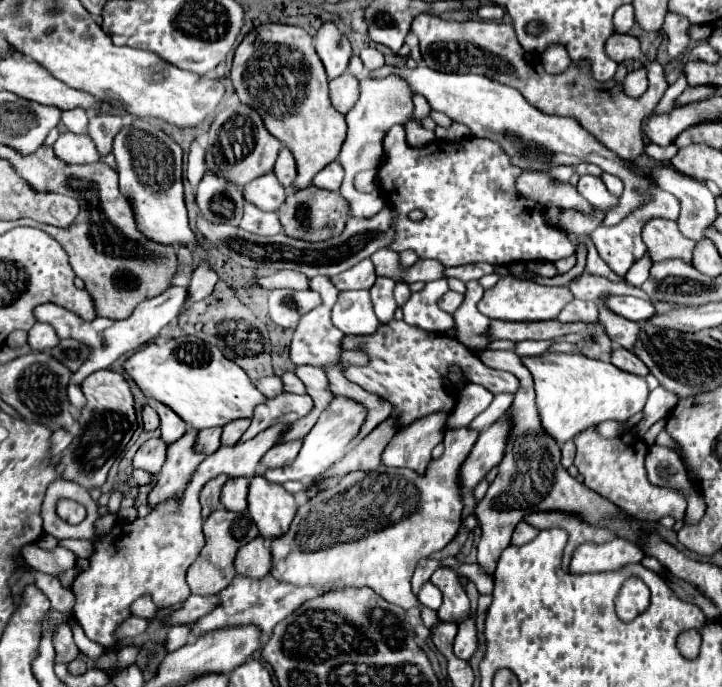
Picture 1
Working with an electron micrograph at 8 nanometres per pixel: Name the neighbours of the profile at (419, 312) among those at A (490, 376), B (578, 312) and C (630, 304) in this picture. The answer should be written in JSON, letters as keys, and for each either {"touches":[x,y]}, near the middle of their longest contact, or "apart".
{"A":{"touches":[423,328]},"B":"apart","C":"apart"}

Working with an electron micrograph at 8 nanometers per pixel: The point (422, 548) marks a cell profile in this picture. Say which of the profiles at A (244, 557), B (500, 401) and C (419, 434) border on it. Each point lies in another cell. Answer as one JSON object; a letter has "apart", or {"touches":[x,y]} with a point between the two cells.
{"A":{"touches":[271,557]},"B":{"touches":[472,429]},"C":{"touches":[407,467]}}

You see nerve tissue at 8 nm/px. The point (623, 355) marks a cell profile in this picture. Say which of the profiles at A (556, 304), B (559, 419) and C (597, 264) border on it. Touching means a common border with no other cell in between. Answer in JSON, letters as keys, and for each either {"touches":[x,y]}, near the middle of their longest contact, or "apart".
{"A":"apart","B":{"touches":[626,370]},"C":"apart"}

